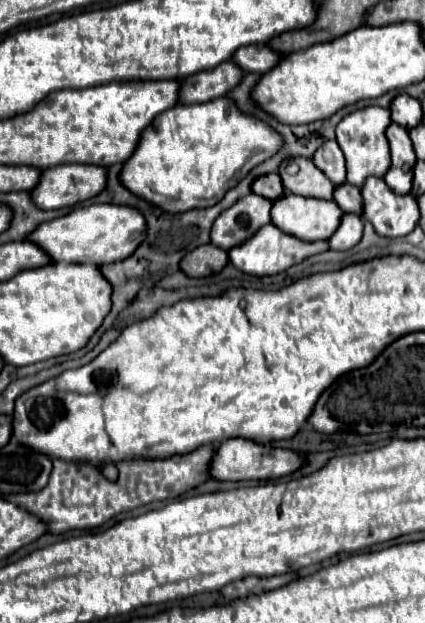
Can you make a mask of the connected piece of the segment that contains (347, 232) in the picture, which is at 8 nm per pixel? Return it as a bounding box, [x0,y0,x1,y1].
[329,214,363,250]

